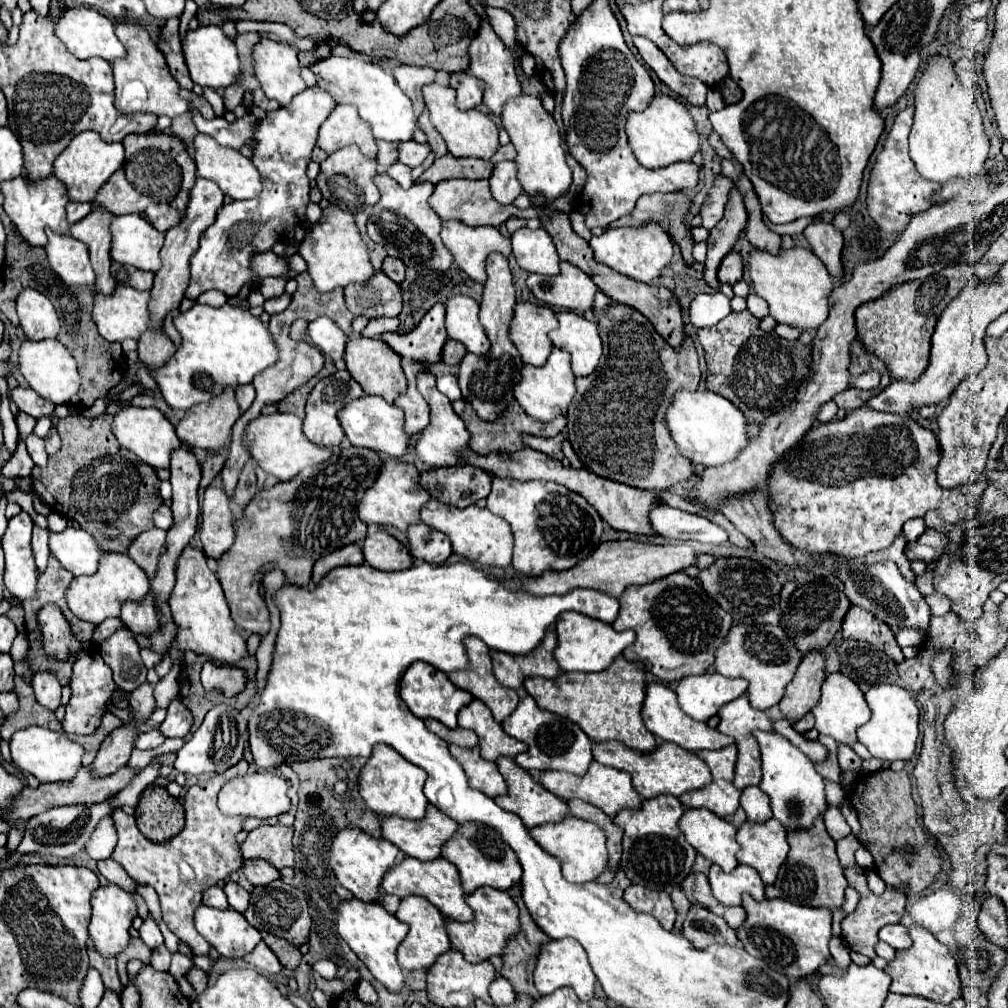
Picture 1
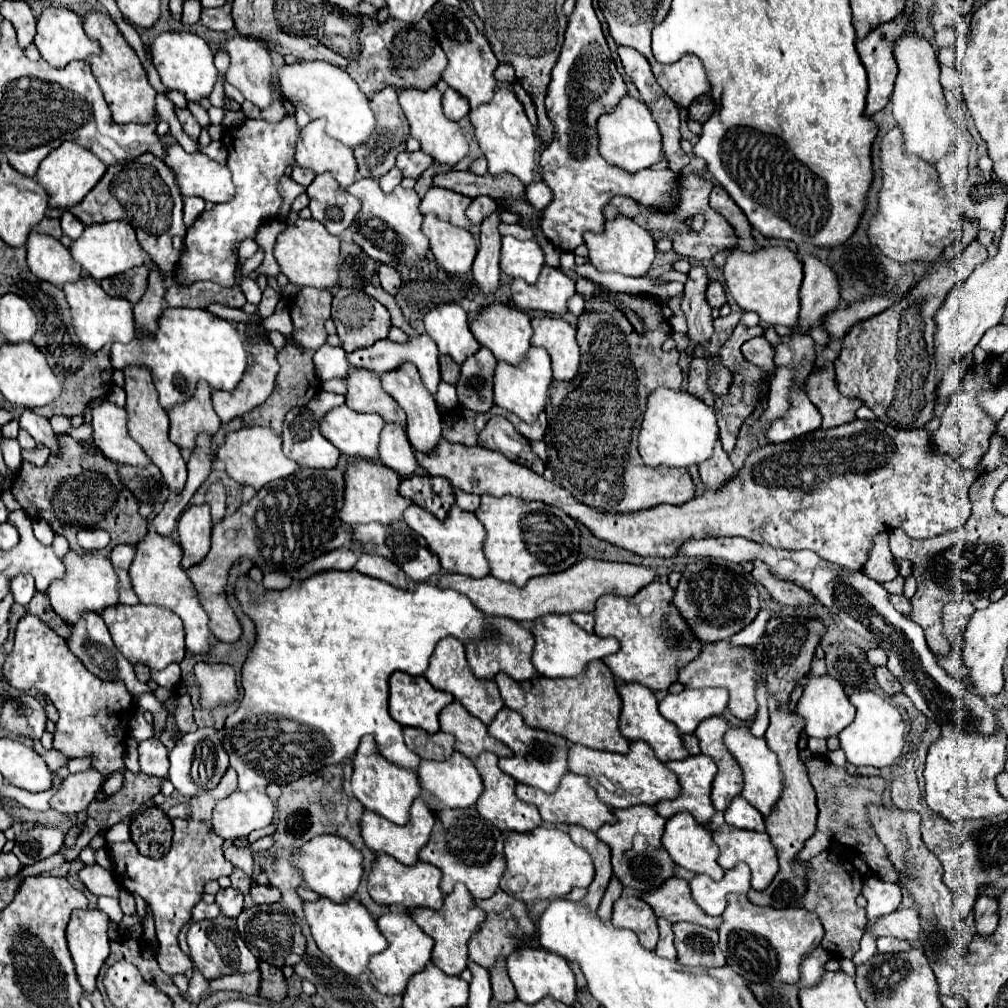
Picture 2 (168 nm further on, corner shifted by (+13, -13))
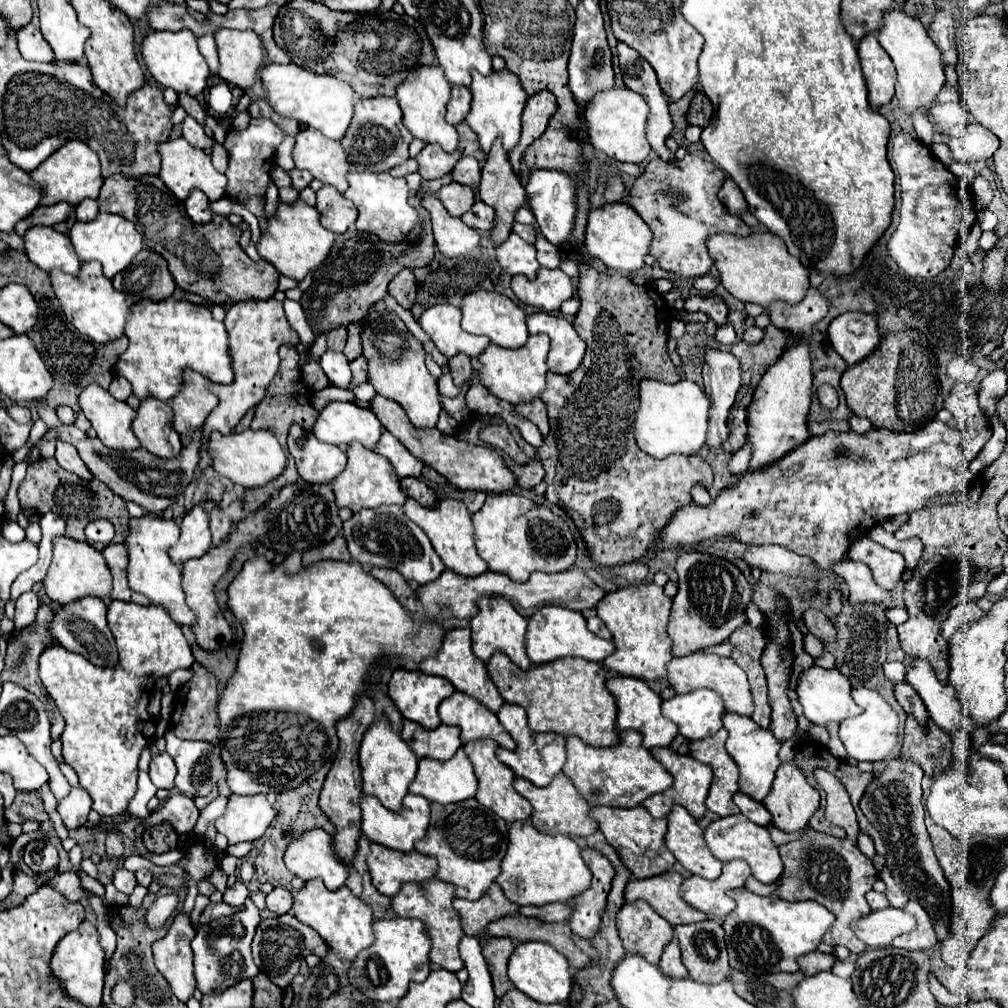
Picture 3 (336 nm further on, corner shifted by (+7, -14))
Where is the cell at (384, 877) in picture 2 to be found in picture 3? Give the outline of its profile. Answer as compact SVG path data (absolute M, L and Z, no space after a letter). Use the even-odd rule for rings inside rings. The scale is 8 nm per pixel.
M371 844L367 866L373 878L373 886L381 894L391 898L401 890L405 882L425 882L433 878L437 870L437 860L417 850L397 852L381 844Z

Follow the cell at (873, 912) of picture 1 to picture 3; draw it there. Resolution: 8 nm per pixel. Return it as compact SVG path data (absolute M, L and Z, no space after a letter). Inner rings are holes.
M807 826L803 828L803 836L799 840L779 846L779 854L785 870L777 882L775 894L783 900L817 900L837 916L831 930L823 936L823 942L831 946L847 946L853 954L865 952L867 946L861 944L857 936L853 936L851 922L871 912L865 894L873 888L879 874L871 860L859 850L857 840L839 840L835 836L815 832L811 826Z

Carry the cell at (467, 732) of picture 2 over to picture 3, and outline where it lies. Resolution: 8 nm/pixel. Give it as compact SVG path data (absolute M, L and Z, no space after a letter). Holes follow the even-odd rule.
M453 692L439 704L439 718L445 724L455 724L461 728L463 744L469 740L491 738L501 748L515 748L511 734L505 728L501 728L501 722L497 720L495 712L491 712L481 702L463 692Z

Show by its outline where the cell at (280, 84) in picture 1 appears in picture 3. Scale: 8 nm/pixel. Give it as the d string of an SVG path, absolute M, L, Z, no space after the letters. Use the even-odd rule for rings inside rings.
M221 28L215 34L219 76L239 88L251 88L263 68L263 44L253 30Z

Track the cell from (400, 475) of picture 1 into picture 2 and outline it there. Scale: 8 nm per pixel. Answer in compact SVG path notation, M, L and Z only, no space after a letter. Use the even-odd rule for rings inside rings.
M357 459L347 465L347 495L343 511L339 511L339 517L347 525L361 525L361 523L381 523L391 525L393 521L399 521L403 517L403 511L411 505L409 499L403 499L399 495L399 475L385 467L383 463Z

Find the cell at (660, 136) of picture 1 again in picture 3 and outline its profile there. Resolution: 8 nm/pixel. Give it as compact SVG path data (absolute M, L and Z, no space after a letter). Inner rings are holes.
M613 88L603 90L593 96L593 100L585 106L583 118L587 124L587 136L595 150L607 154L613 160L619 162L643 162L651 154L651 146L645 138L645 120L647 120L649 106L645 106L645 100L641 94L629 90L629 88Z

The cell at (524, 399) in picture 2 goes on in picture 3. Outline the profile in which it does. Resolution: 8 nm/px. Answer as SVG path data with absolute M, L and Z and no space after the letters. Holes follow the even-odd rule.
M531 334L523 348L501 348L497 344L489 344L479 356L479 380L481 384L495 394L497 398L515 404L531 402L531 398L539 396L545 390L545 374L547 374L547 352L549 352L549 338L545 334Z

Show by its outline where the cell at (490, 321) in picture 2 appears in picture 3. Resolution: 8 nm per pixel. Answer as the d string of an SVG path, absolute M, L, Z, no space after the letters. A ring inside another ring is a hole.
M477 290L469 292L463 296L461 302L461 328L469 334L483 334L487 336L493 344L499 344L503 348L521 348L525 340L529 338L527 326L525 326L525 312L507 296L499 292L489 292L489 290Z

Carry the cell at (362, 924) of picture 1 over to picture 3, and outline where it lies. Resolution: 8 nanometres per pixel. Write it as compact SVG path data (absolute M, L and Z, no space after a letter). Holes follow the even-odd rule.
M309 880L293 894L291 914L299 922L311 926L331 946L331 950L341 952L349 962L373 944L373 912L363 900L353 896L347 886L341 886L337 892L329 892L321 880Z

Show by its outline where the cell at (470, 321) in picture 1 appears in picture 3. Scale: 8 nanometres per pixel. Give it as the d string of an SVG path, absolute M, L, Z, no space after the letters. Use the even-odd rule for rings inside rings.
M435 304L427 308L419 318L421 328L431 336L433 344L443 356L453 358L459 352L471 358L479 356L479 352L483 352L489 346L489 340L485 336L463 332L459 322L461 310L451 304Z

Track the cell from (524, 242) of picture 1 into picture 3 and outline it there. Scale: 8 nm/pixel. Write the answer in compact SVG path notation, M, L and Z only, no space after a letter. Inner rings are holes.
M511 232L509 238L495 248L495 256L497 256L499 266L507 274L511 274L511 276L523 274L529 280L535 278L535 272L539 268L539 262L535 258L535 246L527 244L515 232Z

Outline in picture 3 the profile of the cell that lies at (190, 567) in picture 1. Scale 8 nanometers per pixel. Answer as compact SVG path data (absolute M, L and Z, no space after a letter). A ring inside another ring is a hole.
M147 512L143 518L131 518L129 520L129 532L125 538L127 554L129 554L129 566L127 566L127 580L129 588L133 592L145 594L151 604L161 606L169 612L169 616L177 624L193 624L195 616L185 604L185 594L181 590L181 568L171 562L167 550L171 544L177 542L179 526L173 520L165 520L159 514Z

